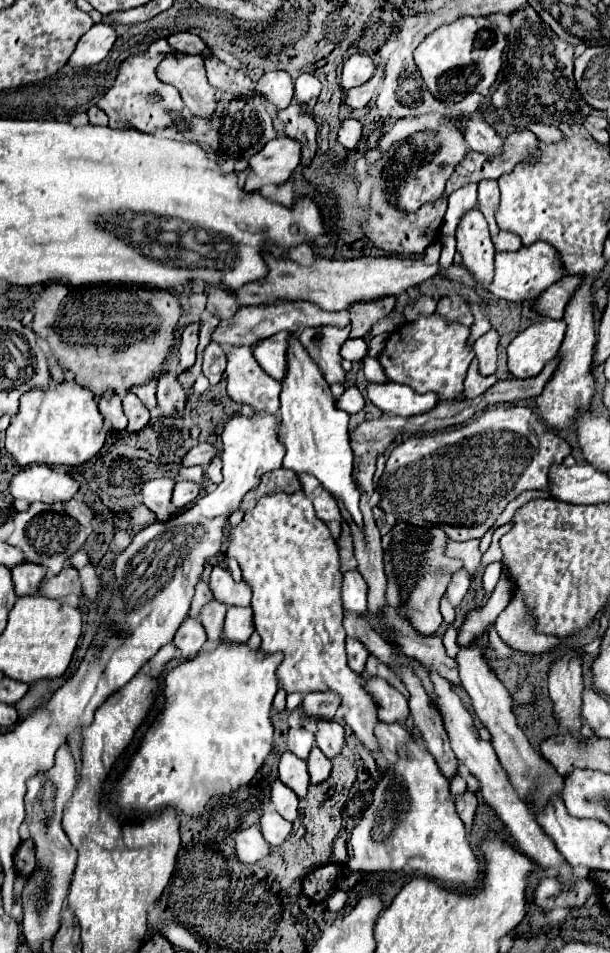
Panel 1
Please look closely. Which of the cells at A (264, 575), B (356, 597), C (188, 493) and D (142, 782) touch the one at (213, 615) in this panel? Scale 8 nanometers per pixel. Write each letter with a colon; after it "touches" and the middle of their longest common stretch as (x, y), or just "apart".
A: apart
B: apart
C: apart
D: touches (213, 646)

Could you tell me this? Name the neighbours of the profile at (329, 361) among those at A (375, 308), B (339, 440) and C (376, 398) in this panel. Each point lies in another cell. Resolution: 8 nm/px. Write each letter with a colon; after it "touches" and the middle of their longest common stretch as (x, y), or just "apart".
A: touches (348, 331)
B: touches (312, 359)
C: apart

